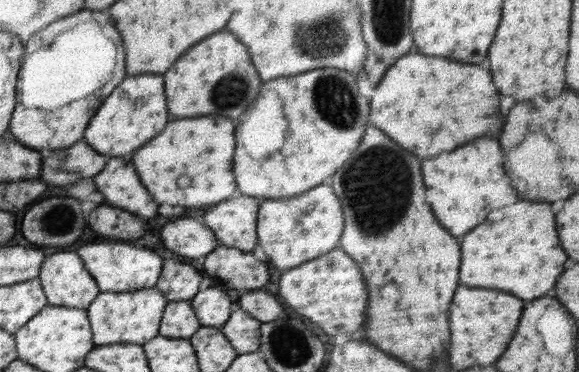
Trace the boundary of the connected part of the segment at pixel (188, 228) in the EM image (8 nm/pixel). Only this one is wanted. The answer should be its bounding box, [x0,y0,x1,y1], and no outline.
[160,218,220,259]

